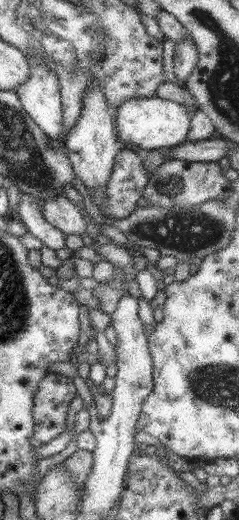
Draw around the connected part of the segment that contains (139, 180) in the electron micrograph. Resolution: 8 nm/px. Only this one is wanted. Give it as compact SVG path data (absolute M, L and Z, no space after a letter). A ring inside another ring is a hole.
M119 150L111 168L111 179L105 189L107 210L111 219L123 220L137 209L137 201L151 180L141 156L131 150Z

